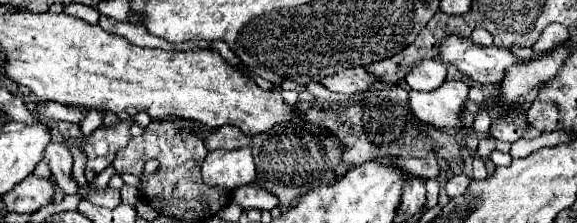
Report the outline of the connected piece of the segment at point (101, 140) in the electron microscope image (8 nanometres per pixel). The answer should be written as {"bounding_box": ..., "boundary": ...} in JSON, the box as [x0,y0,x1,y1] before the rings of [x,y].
{"bounding_box":[83,118,135,182],"boundary":[[[133,118],[121,120],[117,126],[111,128],[97,128],[89,138],[83,152],[87,154],[85,178],[91,182],[97,174],[101,174],[115,158],[115,152],[123,148],[133,136],[131,126],[135,124]]]}

